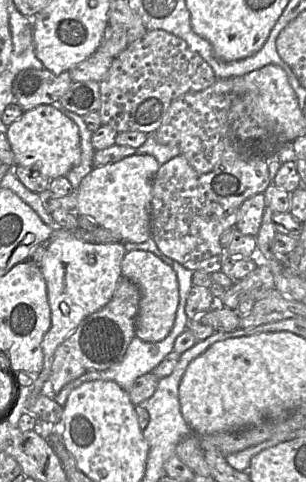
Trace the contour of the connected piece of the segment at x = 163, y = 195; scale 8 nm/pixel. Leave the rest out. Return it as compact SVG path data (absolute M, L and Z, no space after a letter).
M182 154L162 164L152 182L151 238L159 250L191 271L213 273L221 271L227 256L220 244L220 237L227 229L235 227L242 203L258 193L264 193L271 181L269 159L262 157L240 157L224 162L209 173L201 173Z

